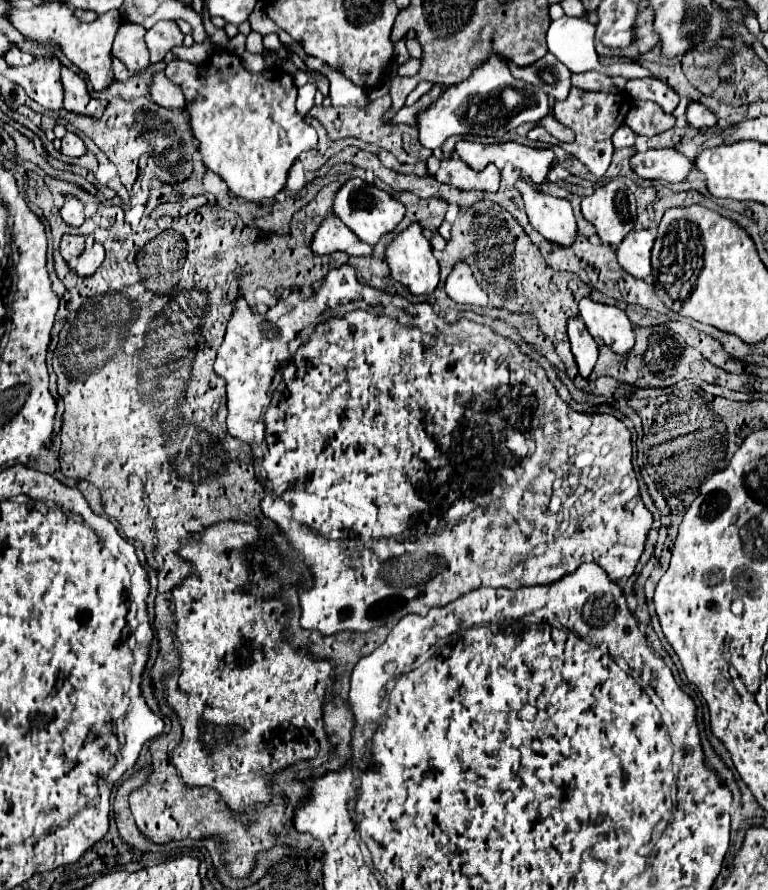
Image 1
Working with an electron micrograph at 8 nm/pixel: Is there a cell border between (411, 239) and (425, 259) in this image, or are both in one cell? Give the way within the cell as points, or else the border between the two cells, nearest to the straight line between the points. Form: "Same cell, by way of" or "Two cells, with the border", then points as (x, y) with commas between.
Same cell, by way of (419, 256)

